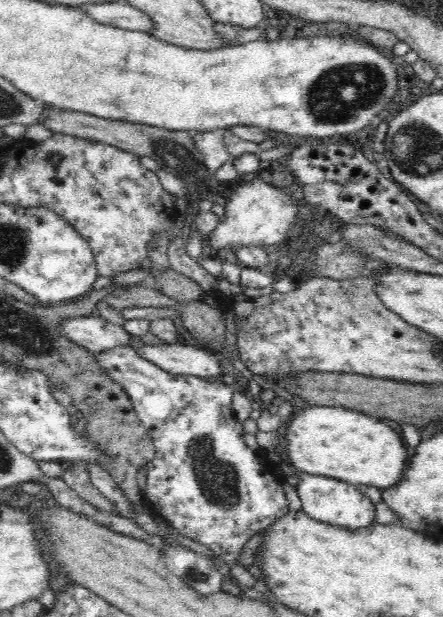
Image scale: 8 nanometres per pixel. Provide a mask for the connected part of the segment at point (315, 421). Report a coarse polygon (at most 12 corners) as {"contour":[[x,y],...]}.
{"contour":[[300,408],[284,462],[380,490],[400,481],[402,437],[348,408]]}

